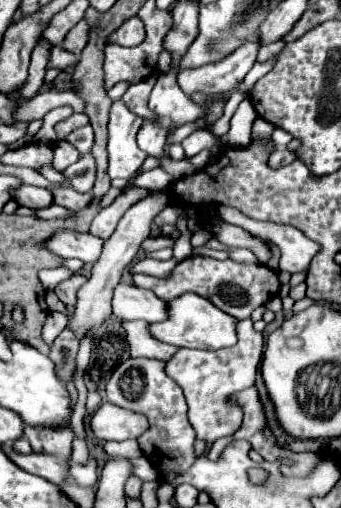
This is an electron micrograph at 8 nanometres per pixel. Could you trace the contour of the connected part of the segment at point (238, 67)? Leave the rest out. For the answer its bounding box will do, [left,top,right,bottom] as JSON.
[177,33,261,97]

